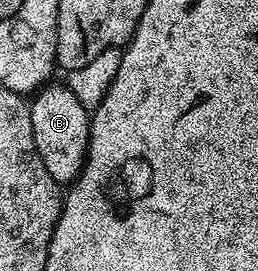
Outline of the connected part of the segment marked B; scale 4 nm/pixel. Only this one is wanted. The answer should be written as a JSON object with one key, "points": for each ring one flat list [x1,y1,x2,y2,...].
{"points":[[46,83,32,94,29,101,31,135,35,135,35,147,39,151,39,159,43,159,43,167,47,167,47,175,65,187,77,180,85,165,91,113,83,103,79,103,79,99,75,99,75,91,71,91,68,84,53,84]]}

